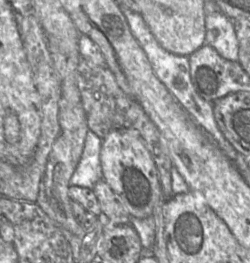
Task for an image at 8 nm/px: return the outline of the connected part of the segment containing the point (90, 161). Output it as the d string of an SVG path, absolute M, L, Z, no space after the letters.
M89 131L81 159L70 179L72 186L93 189L102 178L100 162L102 138Z

